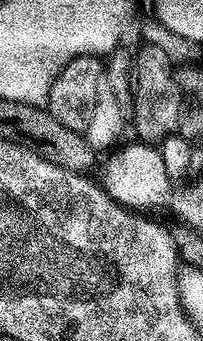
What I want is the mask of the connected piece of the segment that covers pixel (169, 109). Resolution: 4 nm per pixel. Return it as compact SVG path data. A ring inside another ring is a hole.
M149 43L141 47L133 55L133 113L131 122L138 140L150 145L160 144L160 139L165 139L176 132L179 125L179 113L181 112L181 90L177 84L175 63L169 60L169 55L161 47Z

